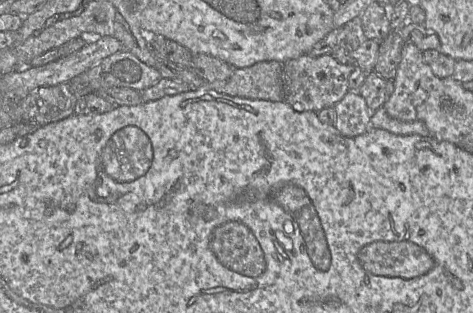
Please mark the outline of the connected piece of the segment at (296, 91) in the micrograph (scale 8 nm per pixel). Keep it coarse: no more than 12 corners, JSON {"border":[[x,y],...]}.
{"border":[[330,54],[283,63],[284,100],[297,112],[334,107],[354,67]]}

